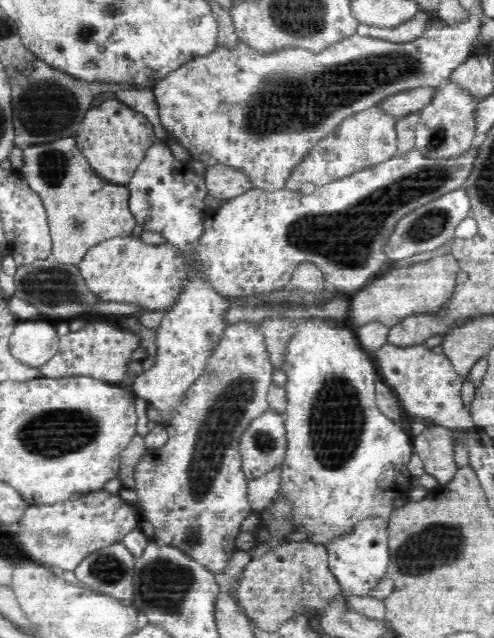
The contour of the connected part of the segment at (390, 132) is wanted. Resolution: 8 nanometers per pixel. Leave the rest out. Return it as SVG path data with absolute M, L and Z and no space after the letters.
M373 106L340 123L336 131L320 139L303 162L294 168L290 179L286 182L285 189L298 191L303 184L311 183L315 186L325 186L353 175L357 171L377 166L397 155L397 118L393 114L385 114L379 106Z

